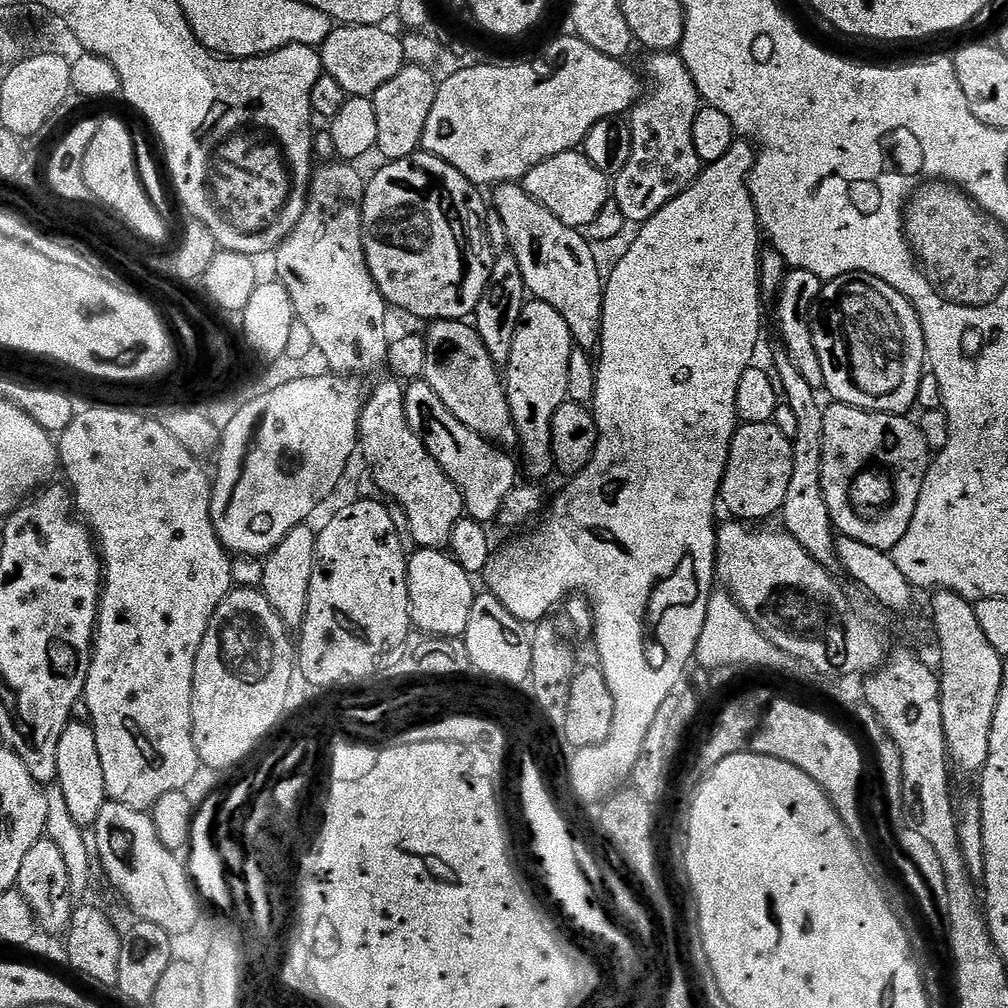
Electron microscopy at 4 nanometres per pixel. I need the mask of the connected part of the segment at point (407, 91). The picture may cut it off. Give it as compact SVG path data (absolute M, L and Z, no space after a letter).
M405 63L370 97L374 106L374 115L378 122L378 142L375 151L384 155L385 161L410 158L421 151L426 130L426 118L430 118L430 110L434 110L434 98L438 87L437 77L417 64Z

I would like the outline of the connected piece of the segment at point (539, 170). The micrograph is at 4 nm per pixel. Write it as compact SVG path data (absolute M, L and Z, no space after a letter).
M573 150L551 156L538 166L528 169L524 175L522 186L530 198L534 198L554 218L558 218L566 226L584 230L595 225L600 212L610 203L610 180L602 170L598 170L589 162L583 151Z

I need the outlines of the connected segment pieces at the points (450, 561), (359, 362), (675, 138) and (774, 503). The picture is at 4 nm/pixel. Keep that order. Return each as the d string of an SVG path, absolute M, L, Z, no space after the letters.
M416 548L413 553L408 556L408 609L415 631L430 636L463 637L470 610L478 599L473 577L447 551Z
M324 162L313 171L312 183L308 185L308 201L306 208L300 218L298 218L298 226L294 226L294 230L287 238L277 246L274 259L276 259L276 272L279 283L284 285L284 289L290 294L292 305L296 307L296 318L299 324L306 326L306 330L310 330L310 338L312 339L311 347L317 348L322 355L328 359L328 364L333 373L336 374L360 374L356 372L372 372L379 364L383 365L388 358L389 343L386 340L386 331L383 329L386 312L389 303L384 299L382 293L378 290L378 286L374 282L374 278L368 269L368 259L364 253L364 231L362 230L362 210L364 209L364 190L366 187L365 177L360 177L360 172L355 163L352 162Z
M654 52L647 58L643 72L646 87L626 120L632 135L630 158L614 177L614 203L621 217L633 226L654 218L662 206L694 183L702 169L698 150L694 150L694 118L698 118L702 107L694 78L676 52Z
M741 423L737 427L730 454L724 481L720 487L720 500L728 507L729 517L740 522L764 522L767 516L775 517L780 508L786 502L786 489L790 486L790 474L794 474L794 454L792 453L792 441L778 426L771 424L746 424Z

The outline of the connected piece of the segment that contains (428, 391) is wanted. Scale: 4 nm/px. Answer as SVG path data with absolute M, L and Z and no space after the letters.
M423 378L413 380L405 387L404 409L408 425L412 427L414 434L424 437L424 445L426 450L430 450L434 462L438 462L438 466L452 479L454 486L458 486L467 519L477 520L485 526L491 525L491 520L495 521L499 517L502 502L518 483L517 461L512 461L505 449L493 444L482 434L470 430L470 426L458 422L458 418L454 418L454 414L446 410L442 398L434 394L434 390Z

